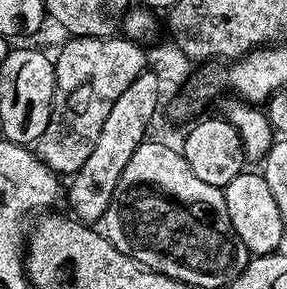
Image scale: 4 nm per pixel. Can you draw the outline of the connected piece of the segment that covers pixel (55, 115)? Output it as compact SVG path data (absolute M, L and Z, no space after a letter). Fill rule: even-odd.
M71 37L54 56L55 100L51 106L49 125L41 133L37 154L41 162L60 177L70 177L85 165L97 133L113 109L113 101L133 85L135 78L147 67L146 50L126 37L110 39L80 39Z

